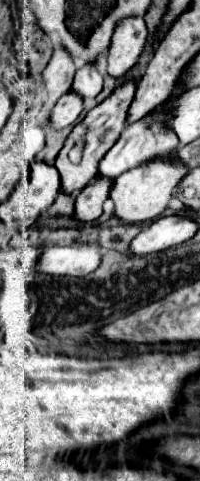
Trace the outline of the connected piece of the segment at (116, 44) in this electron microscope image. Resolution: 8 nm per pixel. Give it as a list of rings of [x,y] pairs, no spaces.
[[[143,17],[123,19],[119,27],[115,27],[115,35],[111,37],[111,51],[107,57],[107,71],[113,77],[123,77],[143,53],[147,43],[147,25]]]

